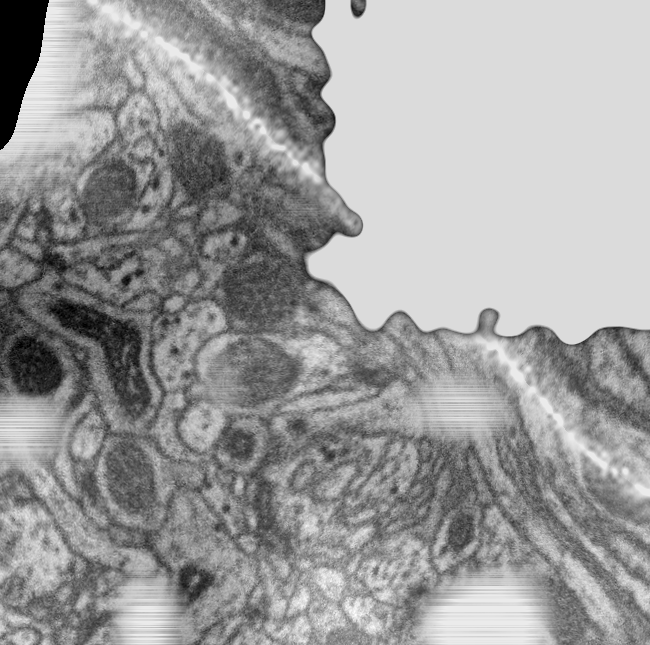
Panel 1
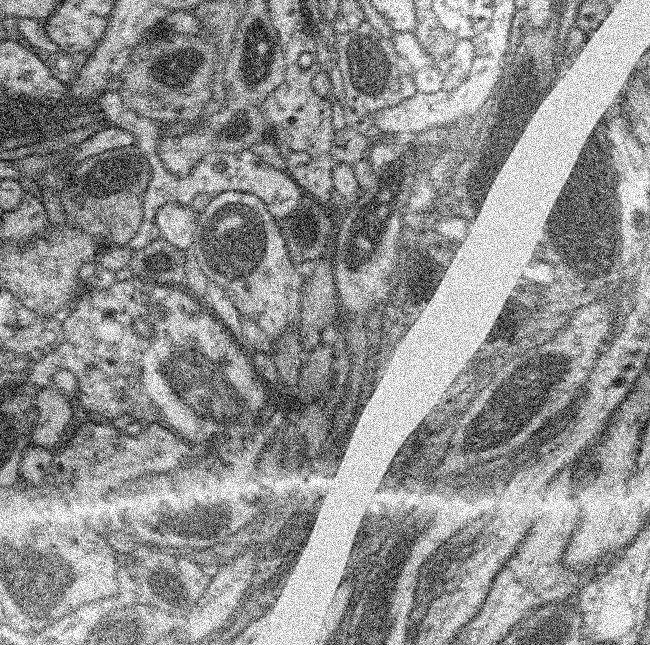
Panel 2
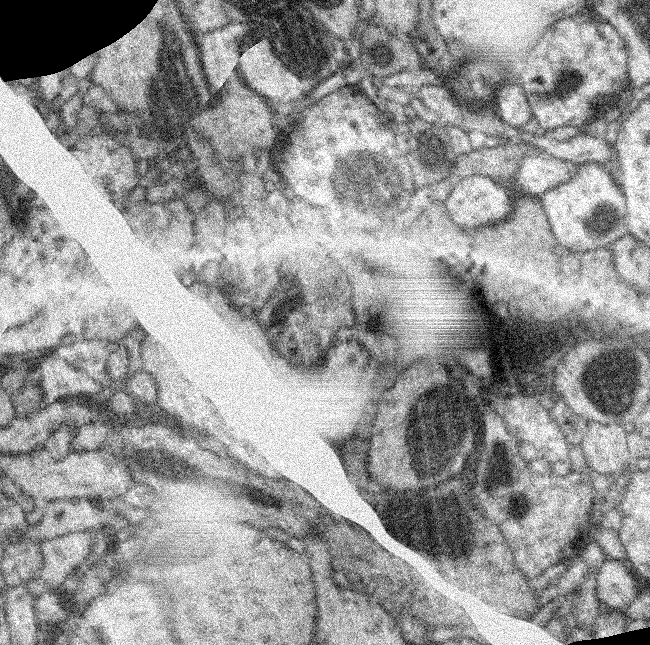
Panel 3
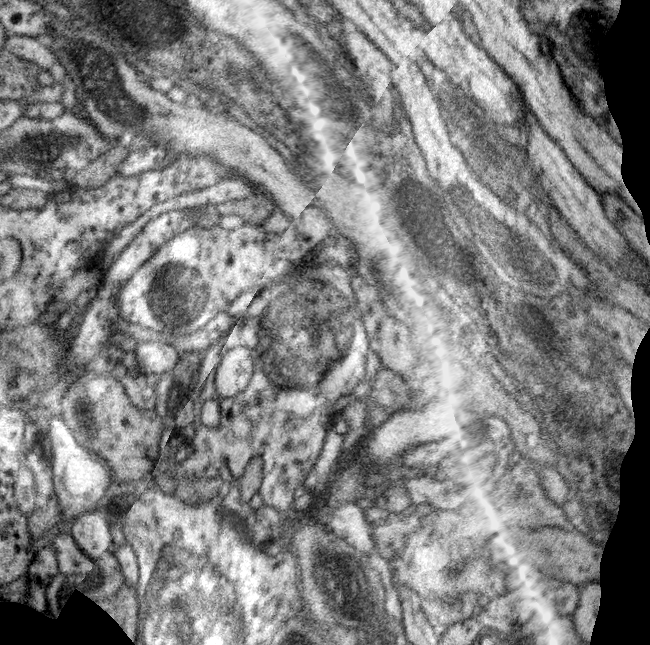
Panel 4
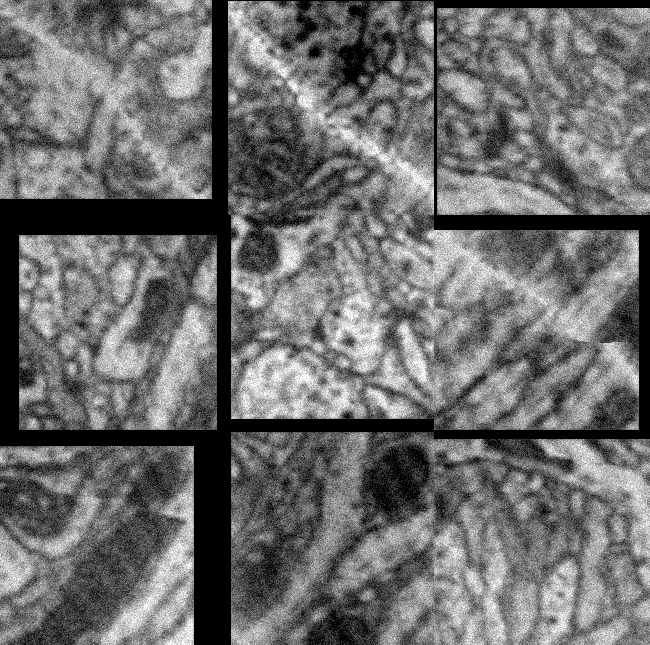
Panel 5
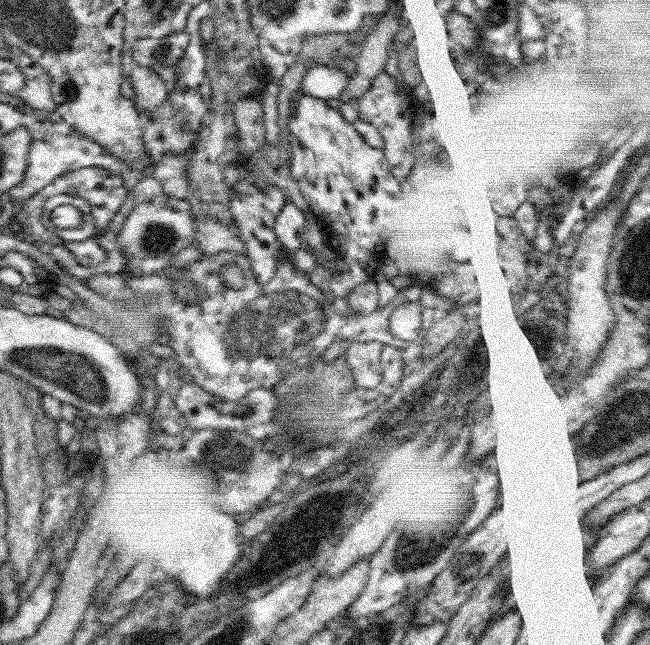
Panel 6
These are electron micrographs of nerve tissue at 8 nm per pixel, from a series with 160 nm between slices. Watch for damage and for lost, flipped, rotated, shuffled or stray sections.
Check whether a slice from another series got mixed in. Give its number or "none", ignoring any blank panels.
3

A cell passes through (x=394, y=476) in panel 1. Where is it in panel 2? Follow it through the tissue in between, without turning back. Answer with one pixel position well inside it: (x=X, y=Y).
(x=101, y=456)

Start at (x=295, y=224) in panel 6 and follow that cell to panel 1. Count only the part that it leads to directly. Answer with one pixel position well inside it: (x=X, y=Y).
(x=201, y=426)

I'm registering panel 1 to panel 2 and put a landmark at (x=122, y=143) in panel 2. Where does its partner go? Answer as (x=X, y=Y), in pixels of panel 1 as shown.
(x=99, y=446)

